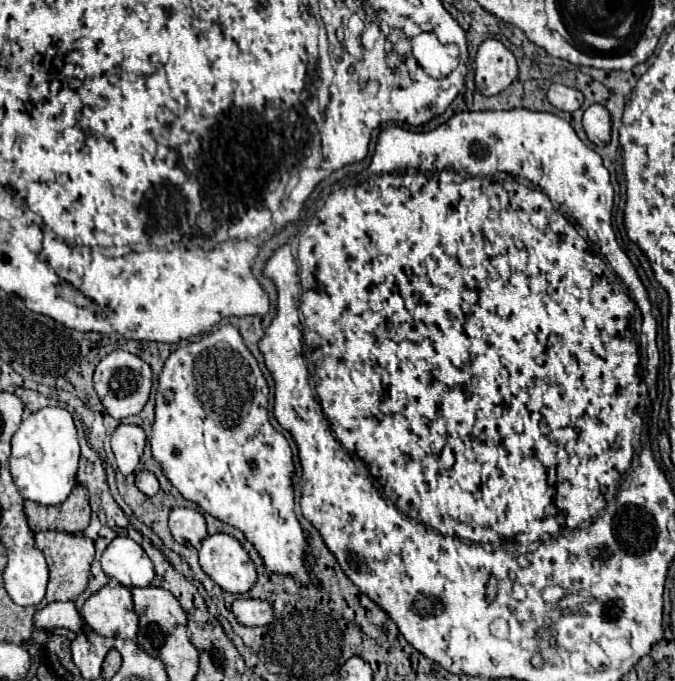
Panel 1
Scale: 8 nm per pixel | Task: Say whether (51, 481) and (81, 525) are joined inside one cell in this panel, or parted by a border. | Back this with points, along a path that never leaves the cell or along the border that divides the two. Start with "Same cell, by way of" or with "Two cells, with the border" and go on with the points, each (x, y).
Two cells, with the border (24, 500), (39, 504), (42, 508), (56, 507), (57, 505), (62, 505), (67, 500), (71, 491), (78, 484)

